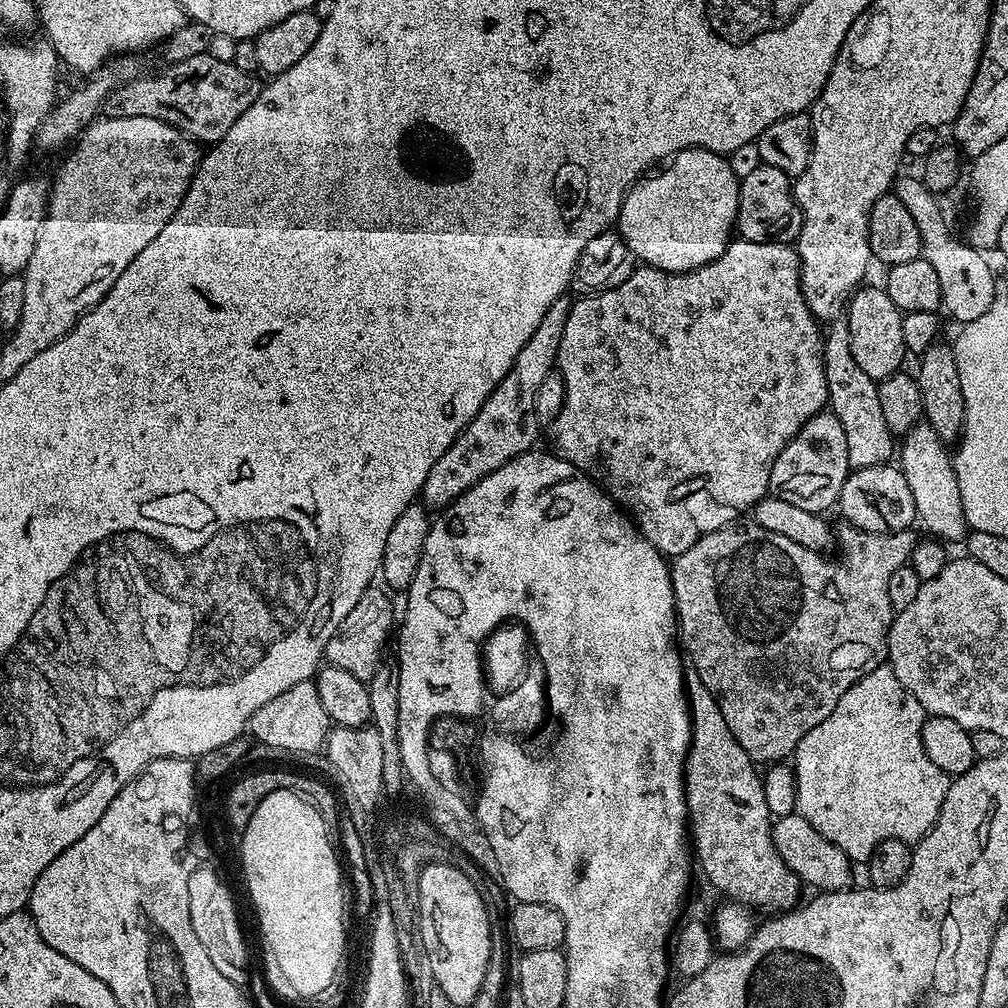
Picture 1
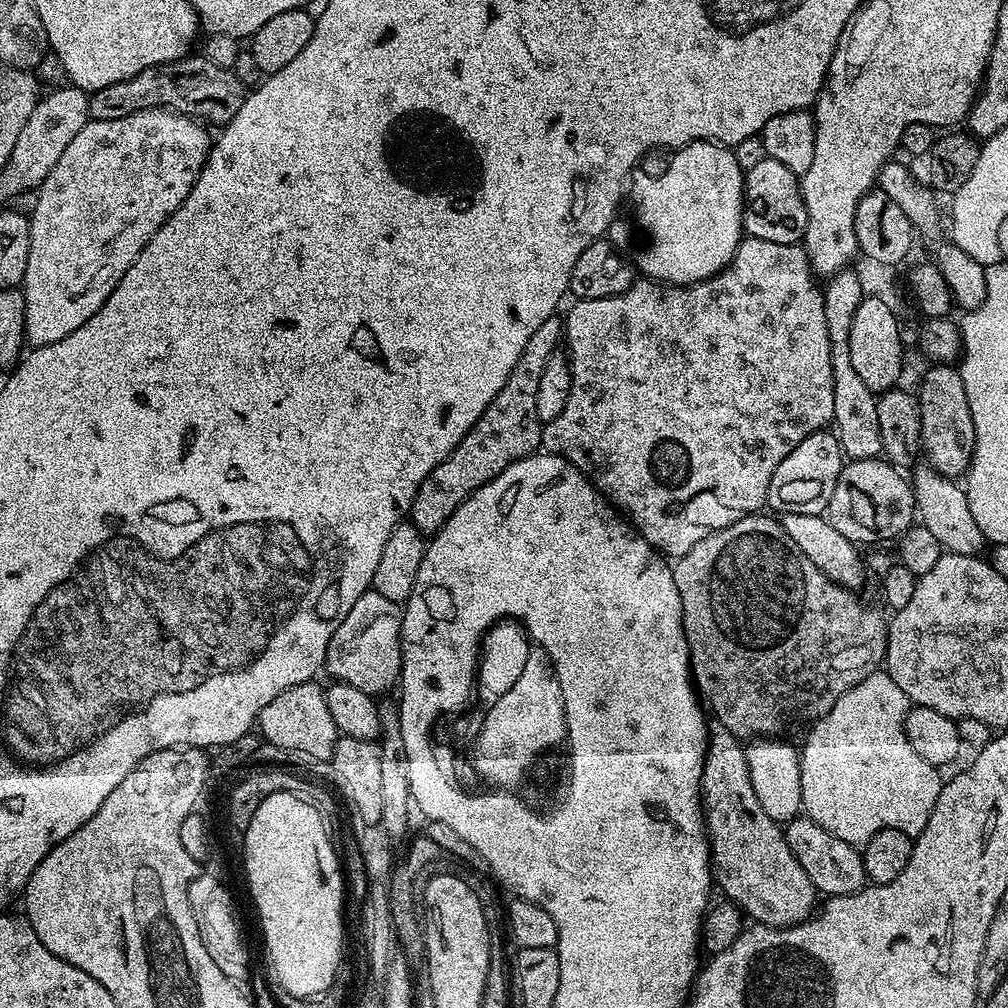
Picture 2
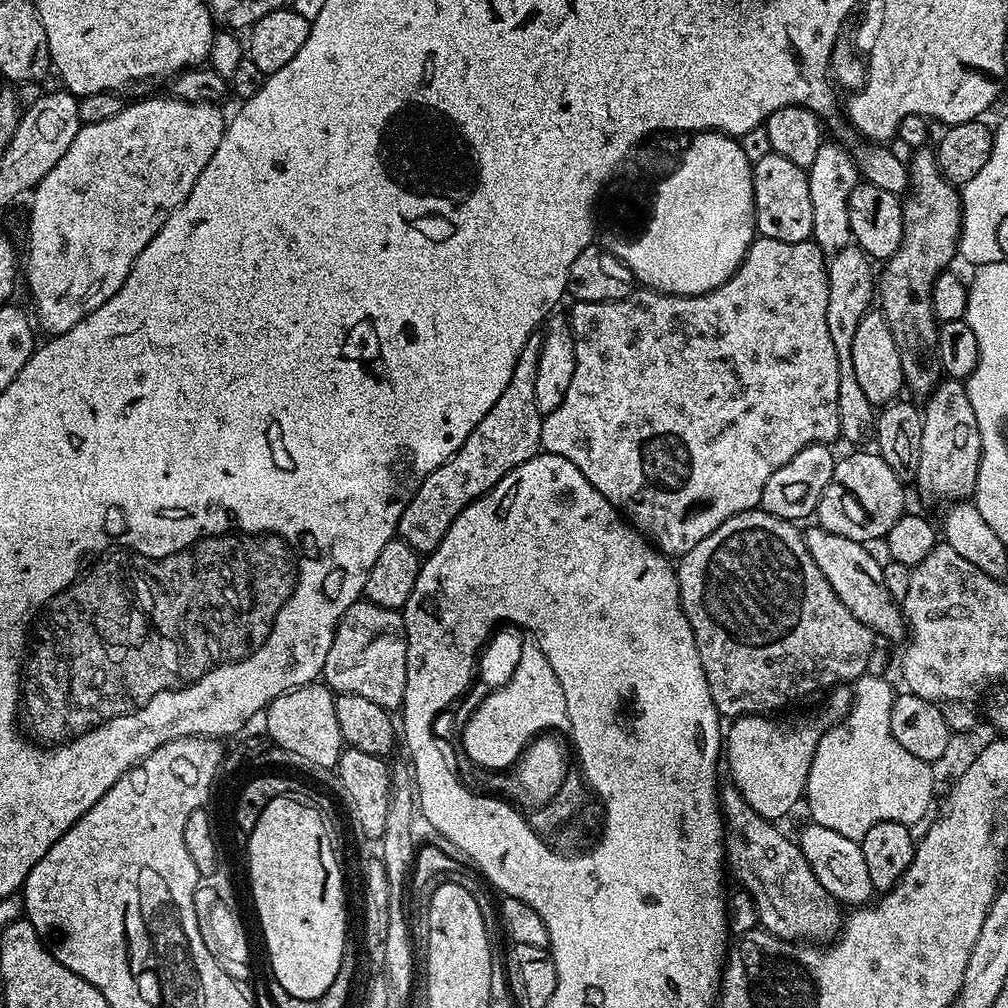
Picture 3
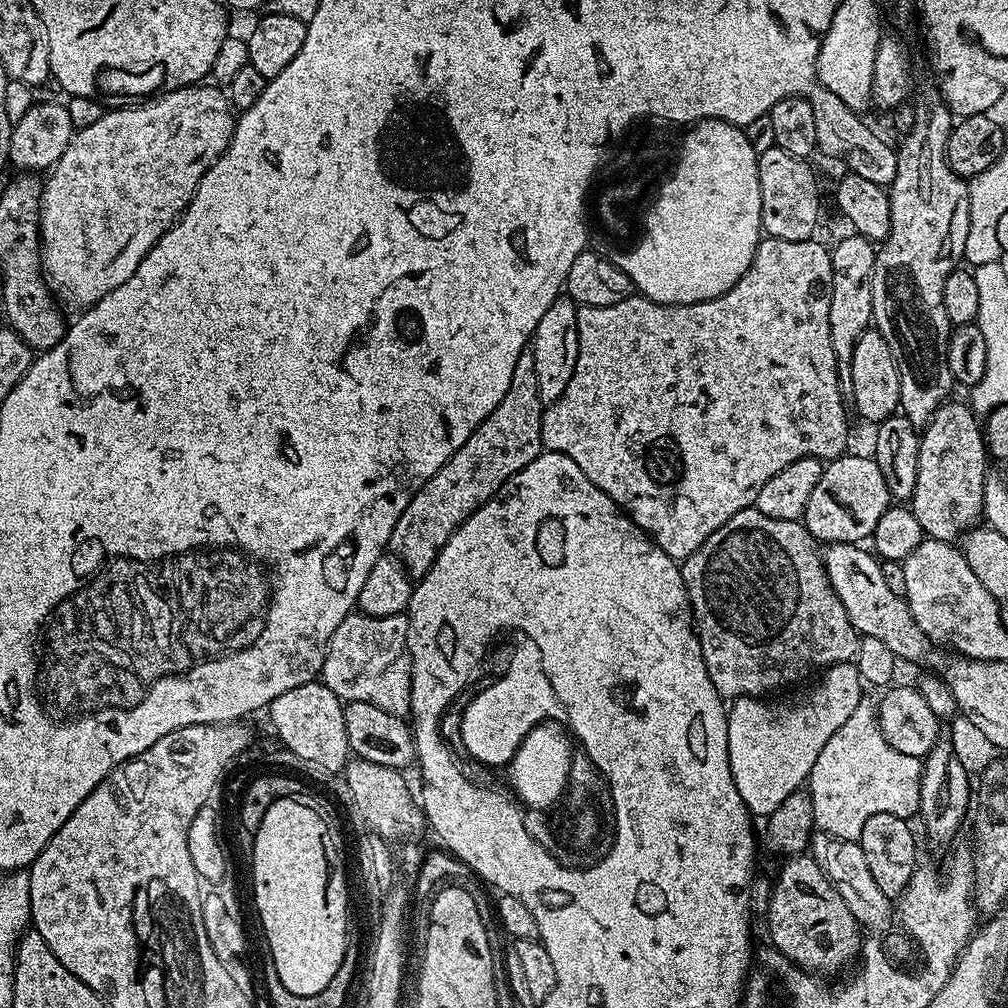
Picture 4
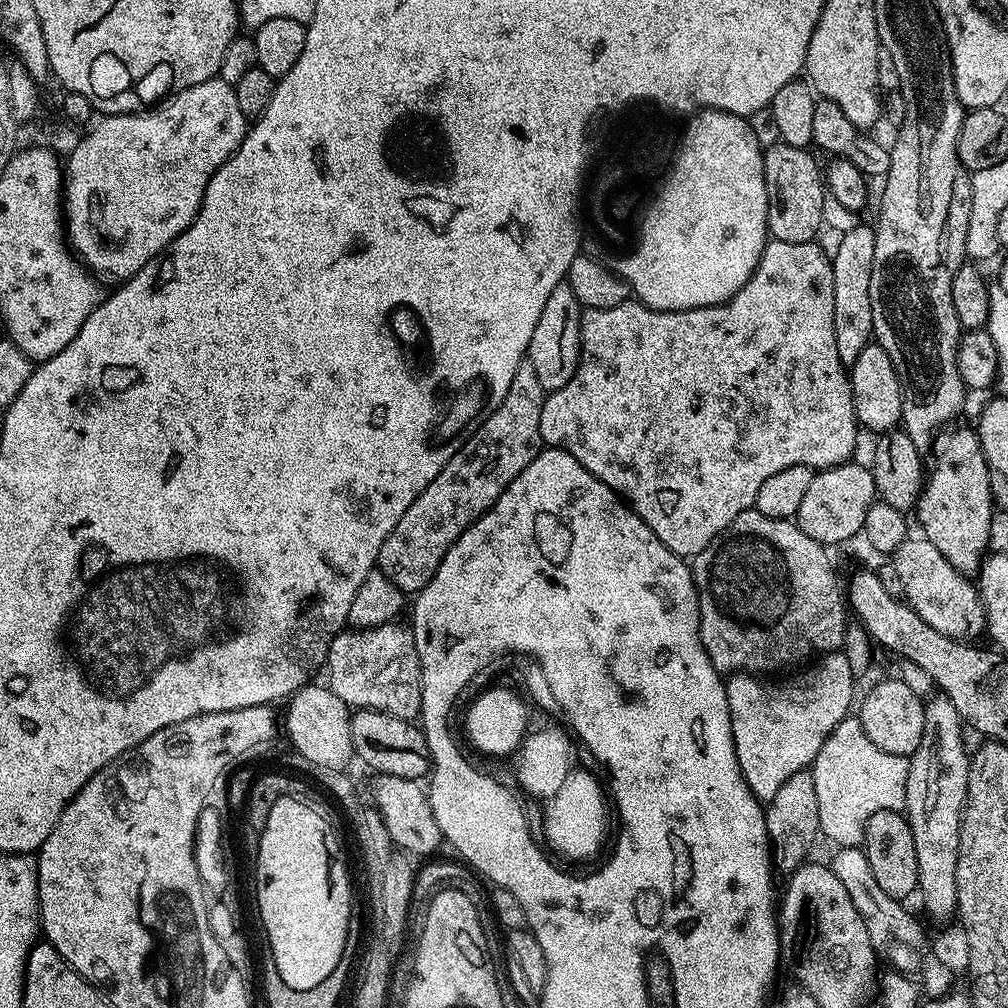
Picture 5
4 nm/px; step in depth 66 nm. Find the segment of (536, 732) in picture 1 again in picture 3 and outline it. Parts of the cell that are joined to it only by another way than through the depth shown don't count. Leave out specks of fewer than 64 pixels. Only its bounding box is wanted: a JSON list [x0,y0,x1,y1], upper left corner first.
[464,616,608,860]

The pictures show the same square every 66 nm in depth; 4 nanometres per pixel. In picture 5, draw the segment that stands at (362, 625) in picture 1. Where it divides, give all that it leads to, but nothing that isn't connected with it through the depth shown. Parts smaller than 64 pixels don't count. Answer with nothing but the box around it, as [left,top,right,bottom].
[326,622,420,721]

